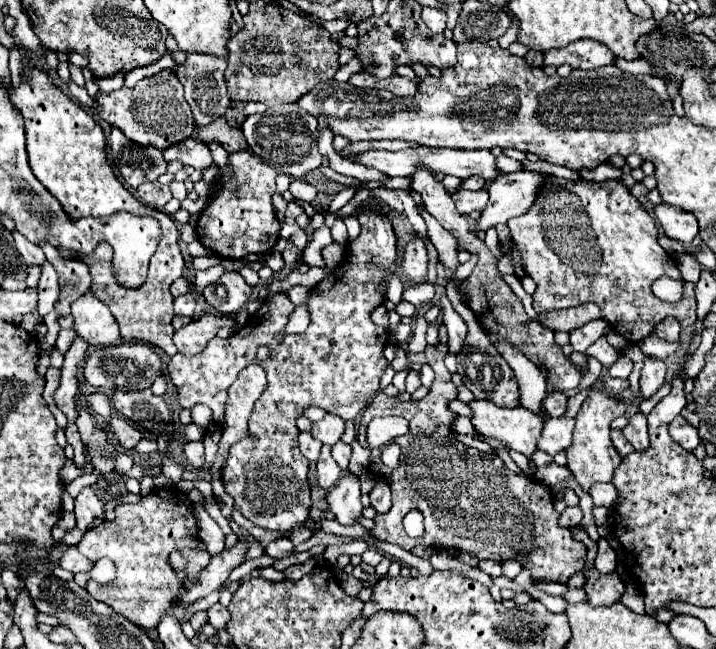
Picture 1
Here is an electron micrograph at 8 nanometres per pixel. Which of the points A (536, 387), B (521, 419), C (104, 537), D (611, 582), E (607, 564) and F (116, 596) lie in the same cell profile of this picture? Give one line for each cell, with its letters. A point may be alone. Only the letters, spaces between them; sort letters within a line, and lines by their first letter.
A
B
C F
D
E

